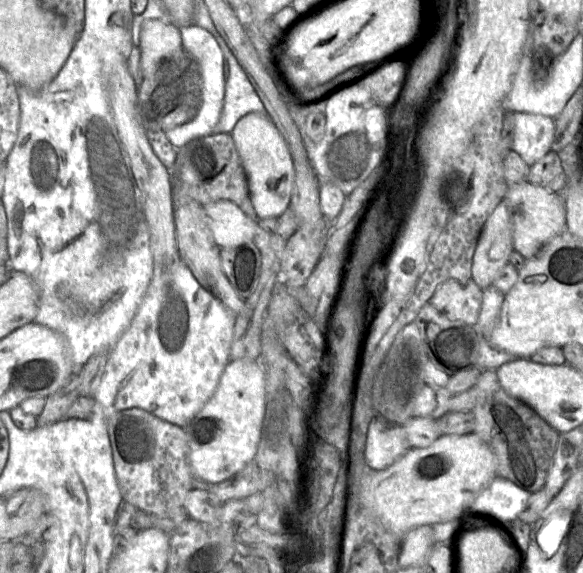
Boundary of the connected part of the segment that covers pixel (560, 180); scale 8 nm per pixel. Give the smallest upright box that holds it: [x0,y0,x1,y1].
[528,150,567,193]

